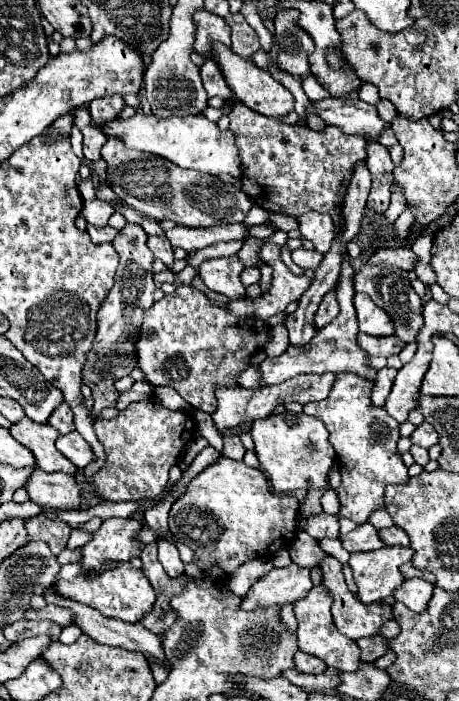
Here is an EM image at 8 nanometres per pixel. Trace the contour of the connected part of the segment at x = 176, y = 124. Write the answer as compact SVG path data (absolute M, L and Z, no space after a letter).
M137 111L131 119L113 119L113 121L105 123L103 133L121 137L129 149L155 153L183 169L195 169L195 171L207 173L207 175L231 175L237 179L243 173L239 147L235 145L233 131L231 129L221 131L217 127L217 123L209 121L203 113L189 115L189 117L157 119L153 115L145 115L145 113Z

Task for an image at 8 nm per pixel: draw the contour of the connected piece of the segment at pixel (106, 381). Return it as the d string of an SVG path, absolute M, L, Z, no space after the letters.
M127 223L119 235L113 241L115 251L119 253L119 269L115 273L115 285L105 297L99 313L97 313L97 335L93 341L93 349L83 365L83 383L93 393L93 409L91 417L97 419L99 413L105 407L113 407L119 399L119 393L115 391L113 383L121 379L123 375L129 375L137 367L137 359L133 357L133 341L137 341L137 329L141 327L143 311L153 305L153 275L151 275L151 263L153 253L147 247L147 233L141 225Z

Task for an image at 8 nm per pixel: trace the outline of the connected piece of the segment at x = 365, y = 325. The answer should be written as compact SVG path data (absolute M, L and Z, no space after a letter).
M355 293L353 297L357 319L359 319L359 331L367 335L393 335L393 323L389 321L389 315L377 307L365 293Z

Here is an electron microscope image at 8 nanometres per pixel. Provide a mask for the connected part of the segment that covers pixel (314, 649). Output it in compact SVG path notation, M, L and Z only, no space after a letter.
M317 585L313 587L305 599L293 603L293 611L295 611L295 617L299 621L299 629L297 629L297 641L299 641L299 649L313 655L313 657L319 657L321 661L325 661L327 667L333 667L333 669L339 669L339 671L353 671L357 669L359 665L359 647L355 641L347 639L345 635L341 635L331 619L331 597L327 593L325 587Z

